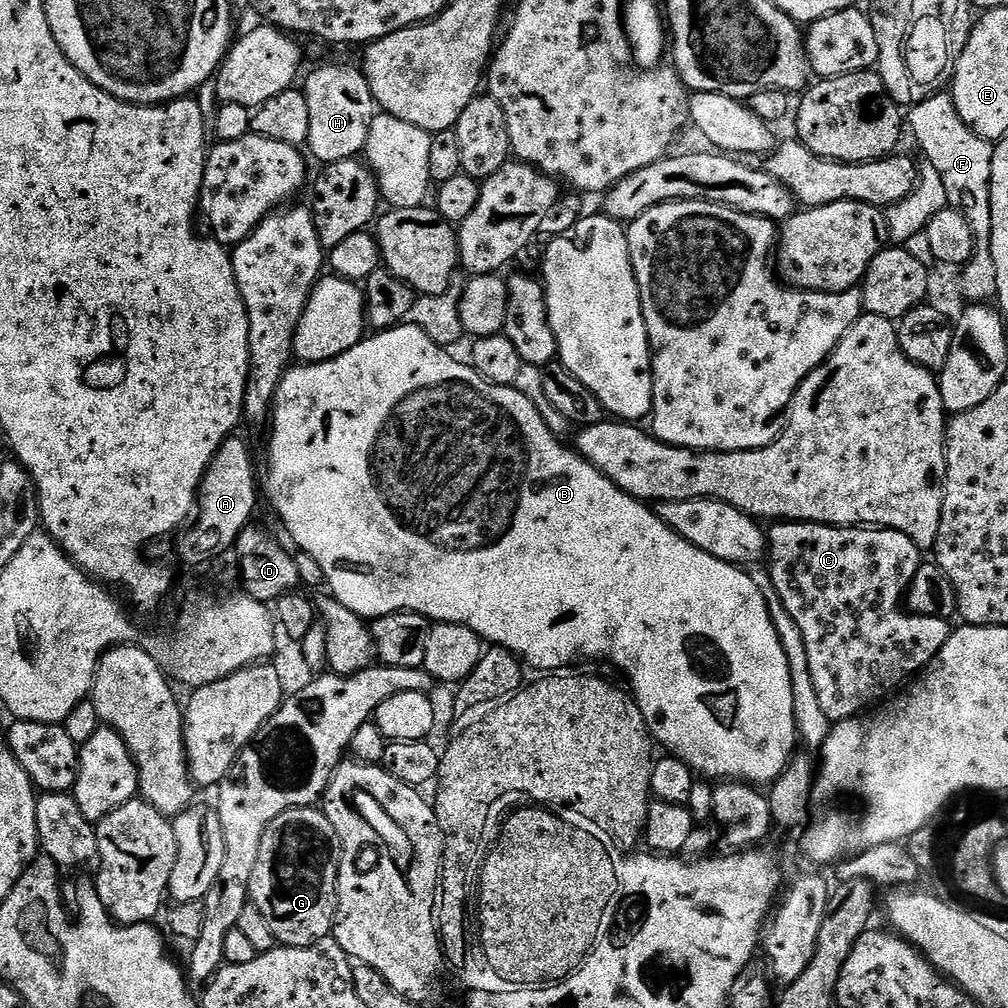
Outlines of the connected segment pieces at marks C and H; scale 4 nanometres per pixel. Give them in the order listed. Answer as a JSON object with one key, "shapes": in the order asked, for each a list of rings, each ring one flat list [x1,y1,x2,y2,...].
{"shapes":[[[776,522,767,529,766,535,768,537,766,560,767,563,772,563,767,571,774,582,774,590,778,594,778,598,782,598,782,606,786,606,786,610,790,614,790,618,794,618,798,630,802,630,802,642,806,642,806,662,810,666,810,678,814,678,814,690,818,693,818,699,822,701,822,711,828,720,833,722,848,720,851,716,859,716,865,710,871,709,877,702,883,701,889,694,895,693,905,682,911,681,913,677,923,672,926,665,936,657,938,650,942,650,942,646,950,635,949,621,940,620,937,616,917,616,902,607,906,600,906,589,910,586,914,574,920,569,922,563,921,549,916,548,914,542,910,538,906,538,906,534,895,532,893,528,875,526]],[[324,64,303,77,302,91,310,109,307,151,321,165,355,160,366,146,370,126,378,115,378,105,363,71,352,64]]]}

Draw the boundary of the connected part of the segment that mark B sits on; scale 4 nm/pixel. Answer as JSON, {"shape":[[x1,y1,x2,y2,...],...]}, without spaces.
{"shape":[[403,323,394,328,385,328,369,335,361,340,358,346,346,350,333,360,318,362,317,364,297,363,289,367,288,372,282,378,282,382,276,391,276,402,272,405,272,418,270,421,270,433,272,432,272,441,268,444,268,496,272,499,272,508,280,515,280,520,284,523,284,528,288,531,288,536,297,545,299,551,310,554,318,566,322,566,322,574,326,581,326,588,331,595,336,597,336,601,346,610,354,610,354,614,365,618,375,618,377,616,389,616,395,612,416,612,420,616,428,617,429,621,439,622,441,624,461,624,470,630,474,630,480,636,481,640,489,645,500,645,508,648,515,654,527,667,541,668,541,673,556,674,567,666,571,660,577,656,591,656,594,660,608,659,610,663,617,664,624,671,624,676,628,679,627,687,634,697,637,706,642,710,642,718,646,722,649,733,657,745,660,744,677,760,686,762,686,766,691,768,693,773,707,778,712,782,743,782,753,786,768,786,772,781,778,779,788,763,791,762,794,753,798,748,798,733,796,731,796,719,794,718,794,690,792,689,792,675,790,674,790,662,786,658,786,650,778,638,778,630,774,630,774,622,770,618,770,610,762,590,754,586,751,575,743,567,727,564,725,560,714,558,706,554,706,550,698,550,686,538,679,536,673,528,668,528,666,522,656,515,655,511,645,501,635,500,630,494,626,494,606,474,599,472,594,465,581,456,579,452,568,448,561,437,556,436,546,426,542,414,538,414,538,406,526,398,514,386,498,386,492,384,482,374,478,374,472,369,471,363,455,360,453,353,447,348,441,348,426,335,418,326,410,323]]}

